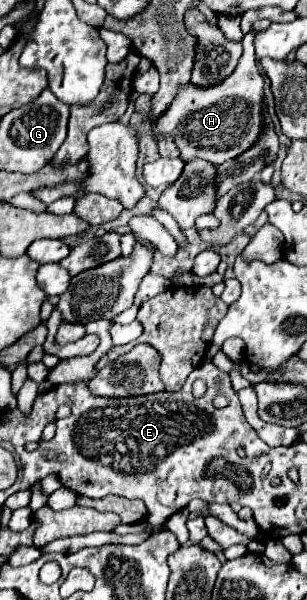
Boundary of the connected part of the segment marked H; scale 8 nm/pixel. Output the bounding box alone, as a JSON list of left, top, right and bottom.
[136,19,272,165]

